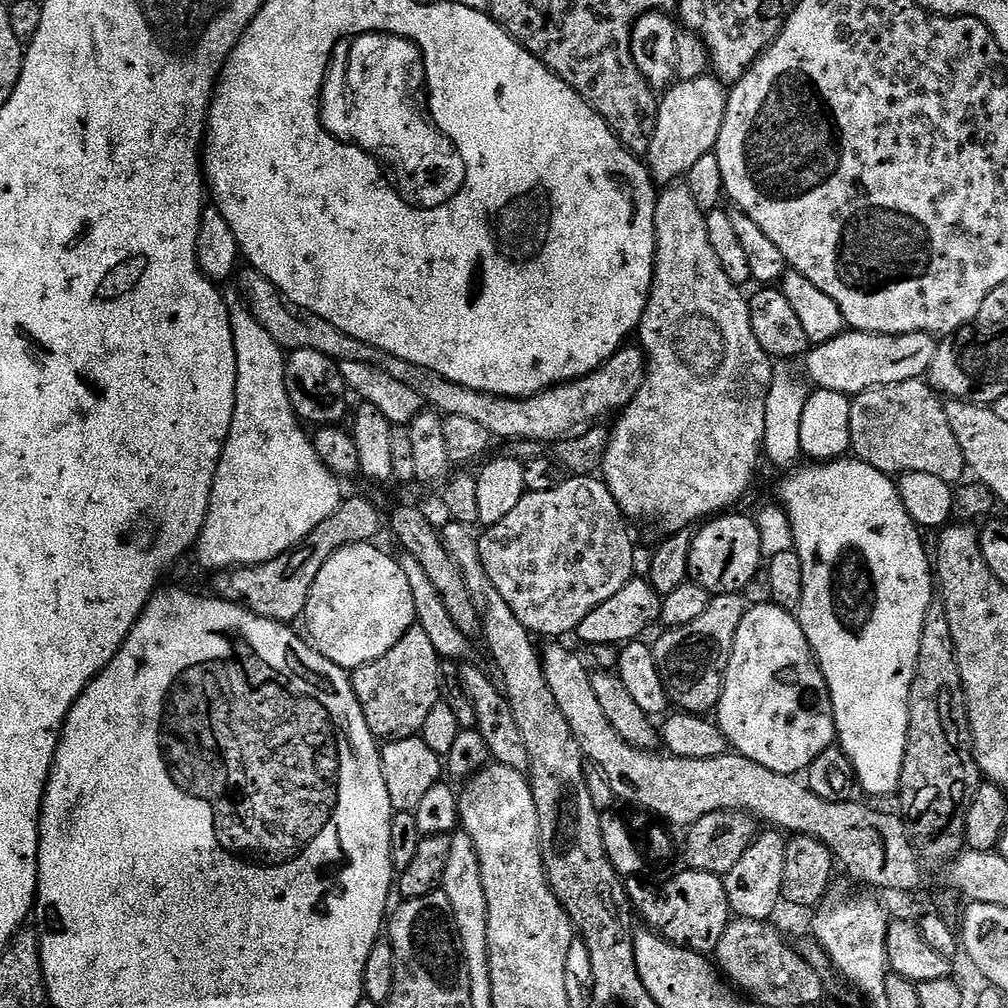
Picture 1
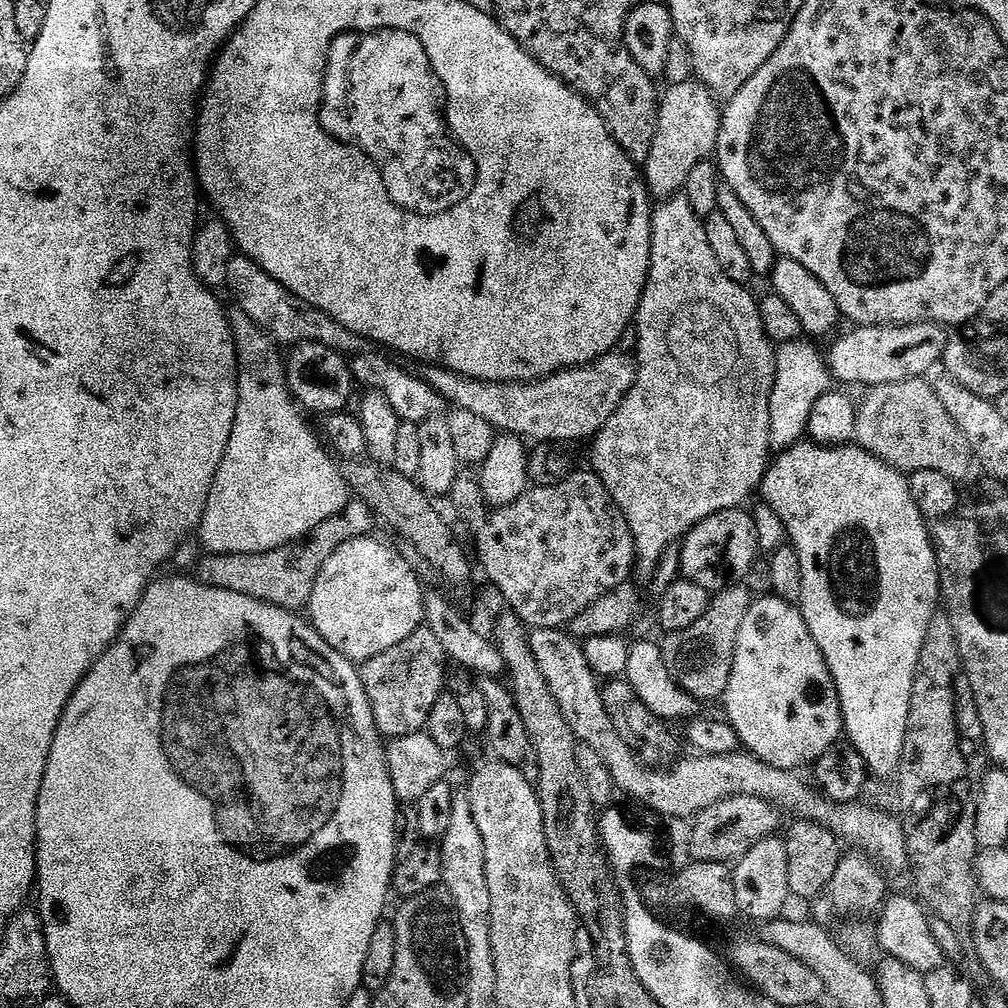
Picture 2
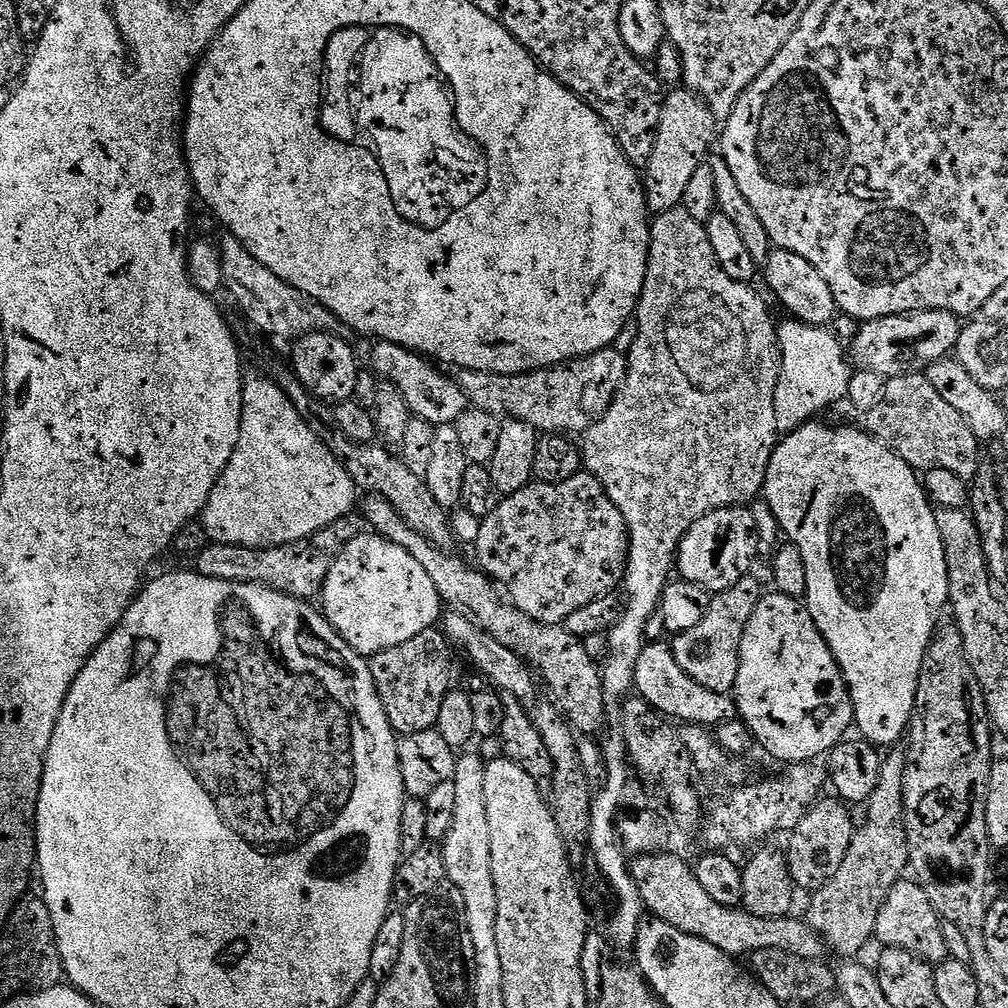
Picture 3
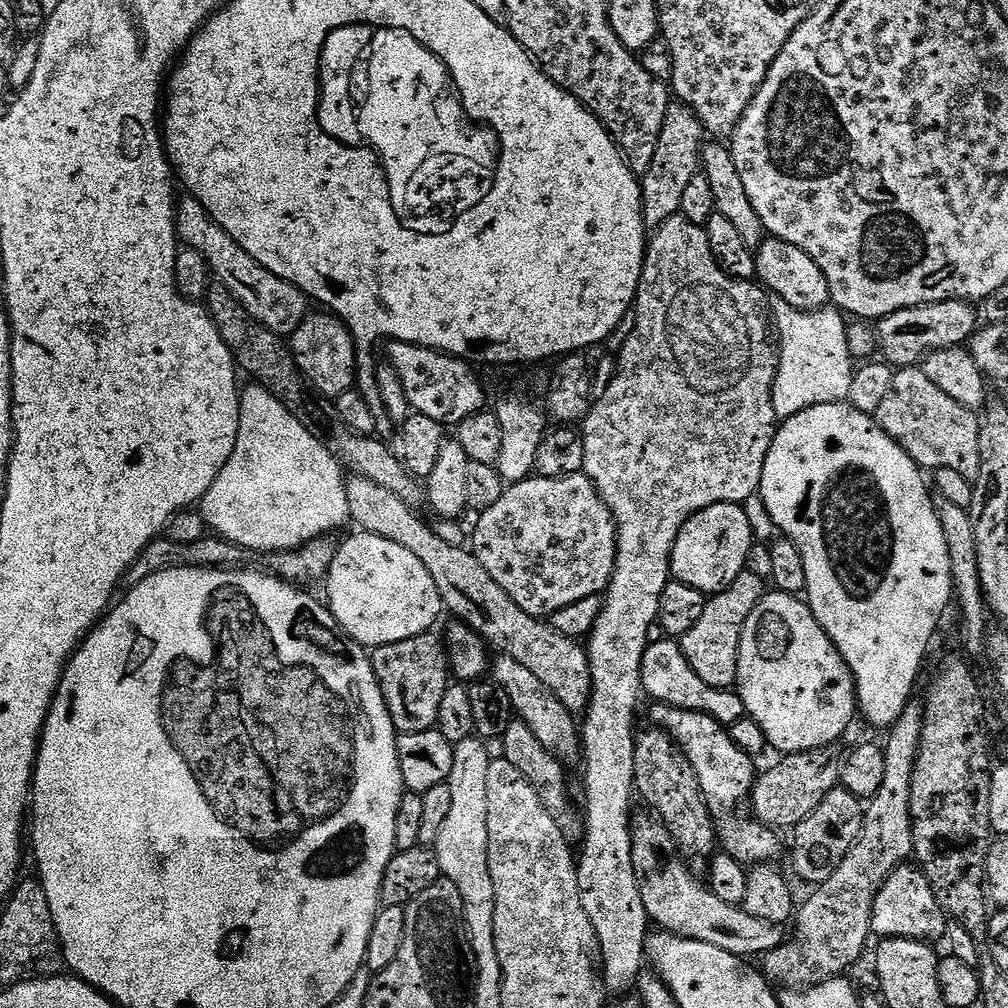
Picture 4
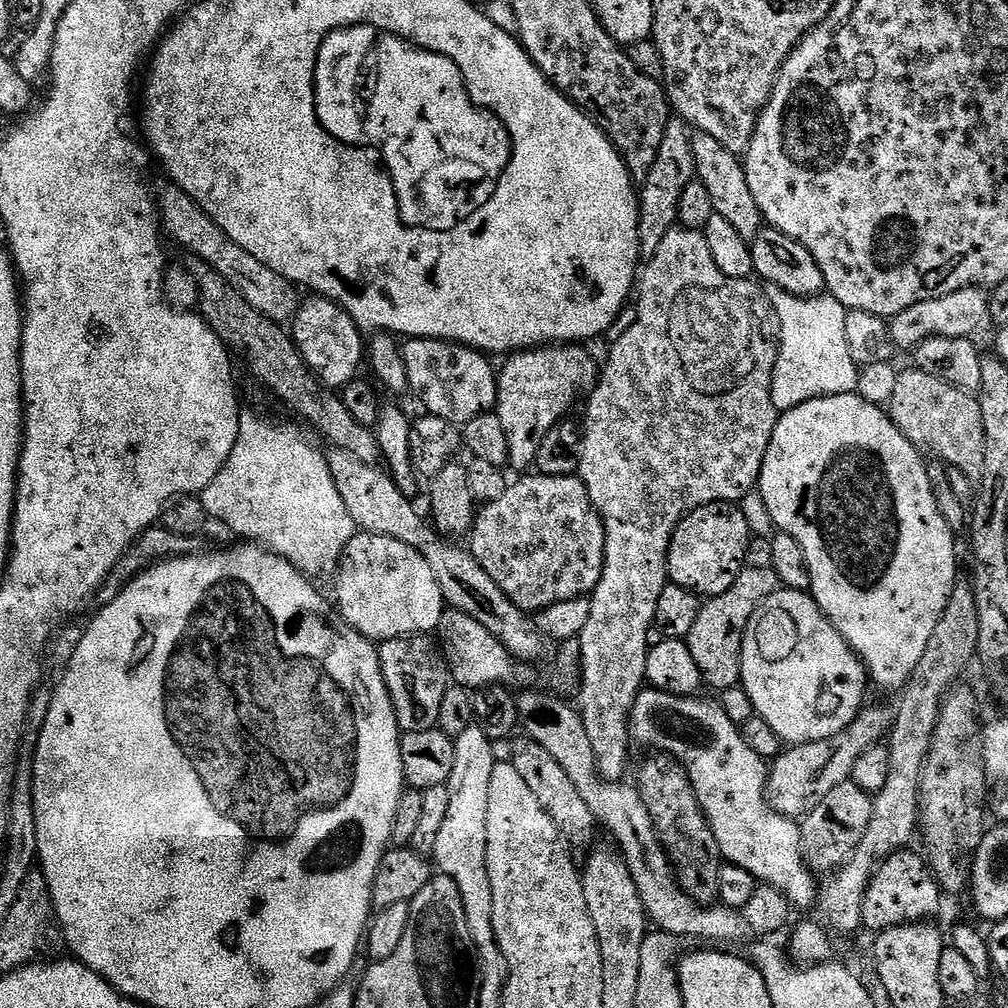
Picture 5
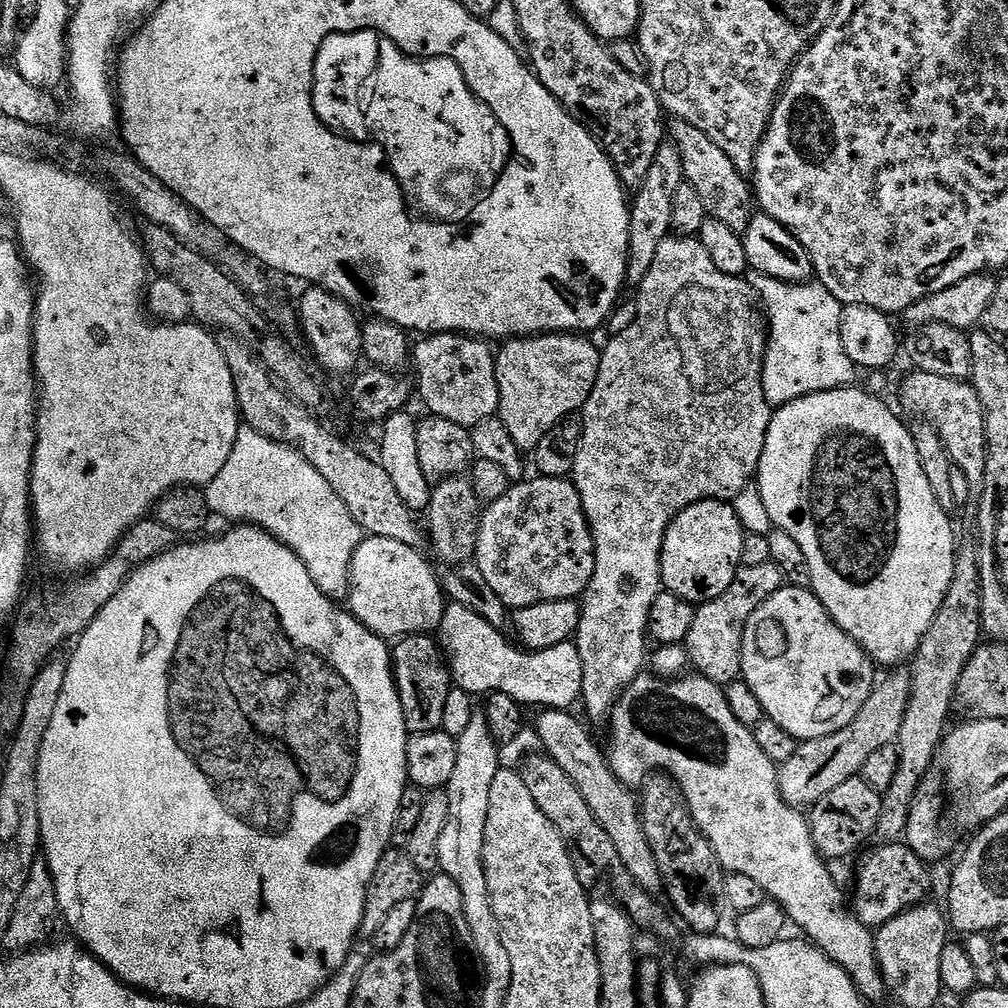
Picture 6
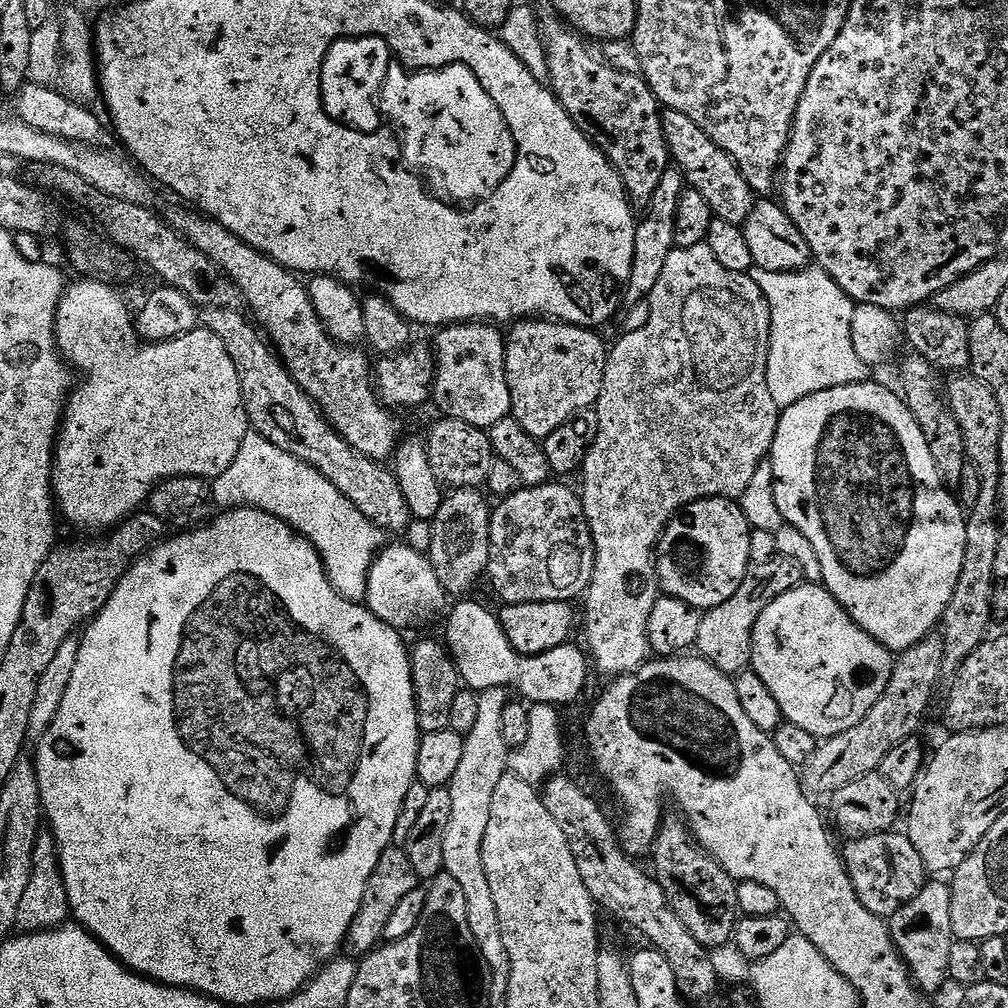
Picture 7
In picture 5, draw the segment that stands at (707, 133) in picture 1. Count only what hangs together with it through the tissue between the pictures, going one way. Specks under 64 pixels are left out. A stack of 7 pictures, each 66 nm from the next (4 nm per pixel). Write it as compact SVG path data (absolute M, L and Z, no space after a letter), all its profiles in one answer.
M674 120L664 132L657 158L652 163L650 174L642 181L638 192L639 202L639 248L643 261L652 260L662 239L677 225L679 202L682 194L695 179L695 164L691 133L683 121Z

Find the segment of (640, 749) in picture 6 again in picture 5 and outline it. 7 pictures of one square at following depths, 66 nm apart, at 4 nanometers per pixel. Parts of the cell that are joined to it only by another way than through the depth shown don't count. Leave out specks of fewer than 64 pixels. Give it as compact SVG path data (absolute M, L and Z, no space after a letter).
M645 687L638 694L638 698L632 707L632 717L628 720L628 726L632 730L633 741L635 741L637 745L641 744L644 748L652 748L648 750L651 750L653 753L672 756L679 764L681 764L681 766L684 767L686 774L690 778L690 782L694 786L694 794L702 806L704 816L708 820L708 825L710 825L714 830L714 838L720 847L721 857L723 857L729 865L740 867L742 870L748 871L761 885L769 888L777 888L777 890L788 899L788 903L792 905L793 909L800 910L800 908L808 908L812 903L815 905L818 900L818 888L816 892L816 881L818 881L818 876L811 870L811 868L808 867L804 858L801 825L797 823L795 819L778 814L774 811L774 809L772 809L771 804L768 802L768 777L770 775L769 765L758 755L758 753L754 751L754 749L751 748L750 745L748 745L743 731L741 731L738 725L736 725L736 723L727 716L723 703L716 701L715 704L712 700L698 699L699 698L672 696L670 693L660 692L659 689L654 687Z

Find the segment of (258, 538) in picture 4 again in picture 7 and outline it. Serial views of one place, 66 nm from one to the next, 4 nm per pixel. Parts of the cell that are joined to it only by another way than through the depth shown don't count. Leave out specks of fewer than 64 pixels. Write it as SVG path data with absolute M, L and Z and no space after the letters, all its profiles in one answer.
M250 430L244 435L242 446L238 446L238 458L211 481L211 486L213 501L221 509L257 508L286 522L316 547L325 574L344 600L365 599L368 572L385 547L386 533L370 522L325 476L318 474L318 470Z

